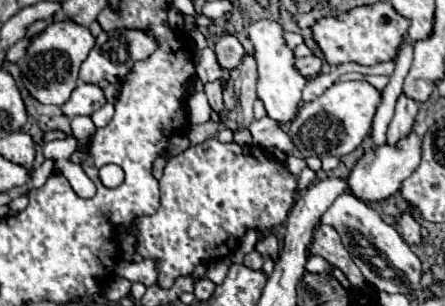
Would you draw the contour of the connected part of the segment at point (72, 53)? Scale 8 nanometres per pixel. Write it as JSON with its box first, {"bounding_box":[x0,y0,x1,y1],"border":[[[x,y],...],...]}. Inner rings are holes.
{"bounding_box":[21,21,95,105],"border":[[[61,21],[61,23],[49,25],[41,33],[41,37],[31,43],[31,47],[27,49],[27,55],[23,59],[21,79],[23,79],[25,87],[29,89],[29,93],[45,105],[65,103],[69,99],[71,91],[79,83],[79,79],[77,79],[79,65],[89,55],[93,45],[95,45],[95,37],[91,35],[91,31],[87,27],[81,27],[73,21]]]}

